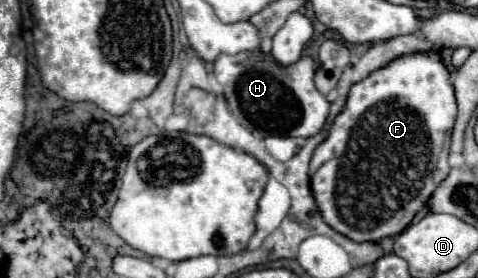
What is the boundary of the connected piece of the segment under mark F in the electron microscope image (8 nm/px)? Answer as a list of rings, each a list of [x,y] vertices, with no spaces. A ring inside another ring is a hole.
[[[435,50],[413,52],[413,54],[407,54],[407,56],[399,56],[391,64],[387,64],[385,68],[379,68],[379,70],[371,72],[367,78],[363,78],[361,82],[353,84],[351,90],[349,90],[347,104],[345,104],[343,112],[339,112],[339,116],[333,120],[327,138],[315,148],[313,158],[311,158],[311,160],[323,160],[323,164],[315,170],[315,174],[311,174],[311,190],[313,190],[315,202],[319,206],[319,212],[321,212],[323,220],[333,230],[347,236],[353,242],[377,242],[381,238],[395,236],[395,234],[403,232],[409,226],[409,222],[413,220],[413,216],[425,206],[425,202],[429,200],[433,190],[439,186],[439,182],[445,180],[445,176],[449,174],[447,154],[449,154],[449,136],[451,136],[455,116],[457,116],[457,104],[455,104],[453,86],[451,86],[451,80],[449,80],[449,70],[445,68],[445,64],[441,60],[441,54],[435,52]]]

